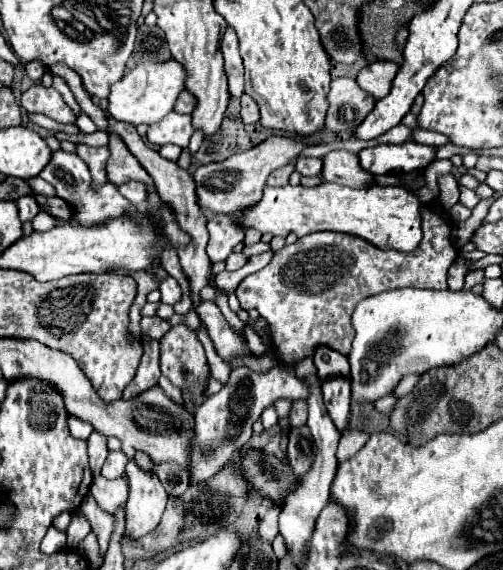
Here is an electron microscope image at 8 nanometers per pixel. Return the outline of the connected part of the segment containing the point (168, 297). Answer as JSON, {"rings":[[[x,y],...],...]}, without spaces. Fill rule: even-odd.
{"rings":[[[171,276],[163,278],[163,280],[159,282],[159,292],[161,292],[161,302],[171,304],[171,306],[173,306],[175,302],[179,302],[181,288],[179,288],[179,284],[177,284],[175,278],[171,278]]]}

